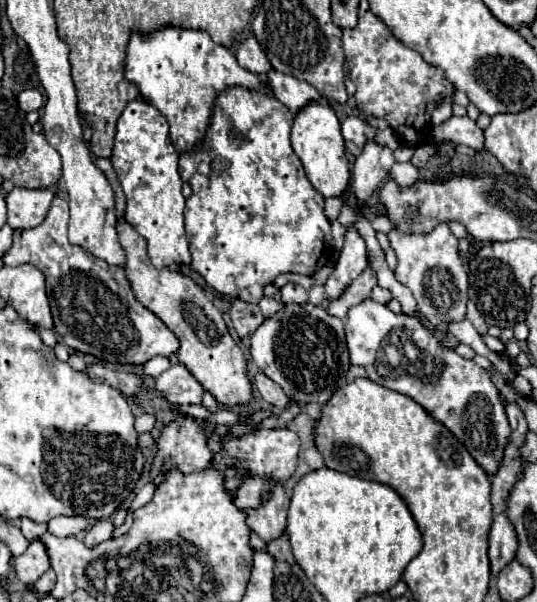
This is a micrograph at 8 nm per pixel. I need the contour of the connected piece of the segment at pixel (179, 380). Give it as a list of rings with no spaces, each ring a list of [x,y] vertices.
[[[179,362],[155,378],[155,388],[173,404],[201,404],[203,386]]]

